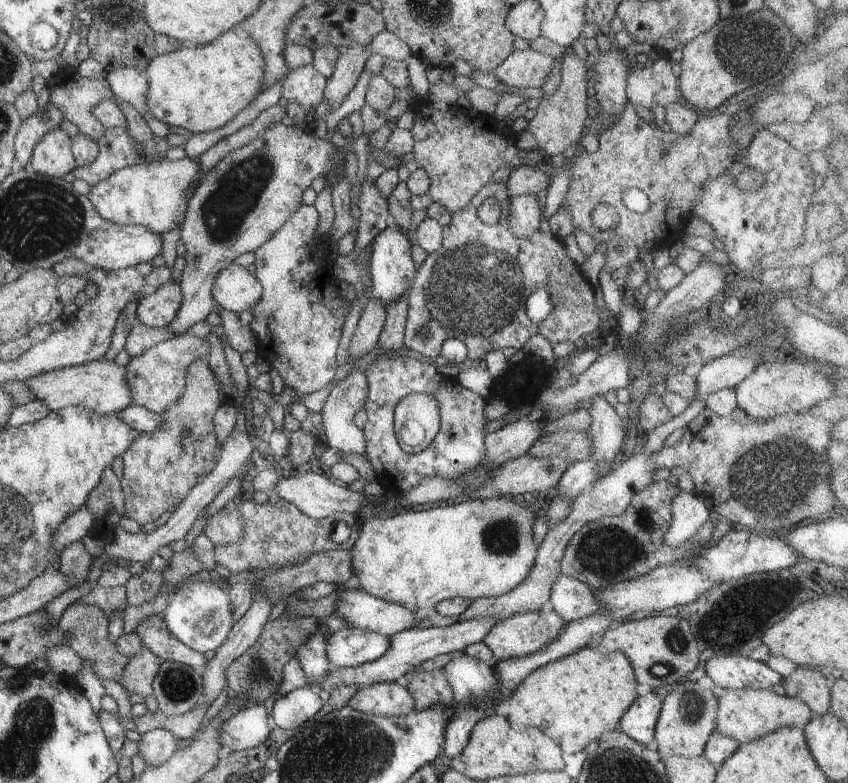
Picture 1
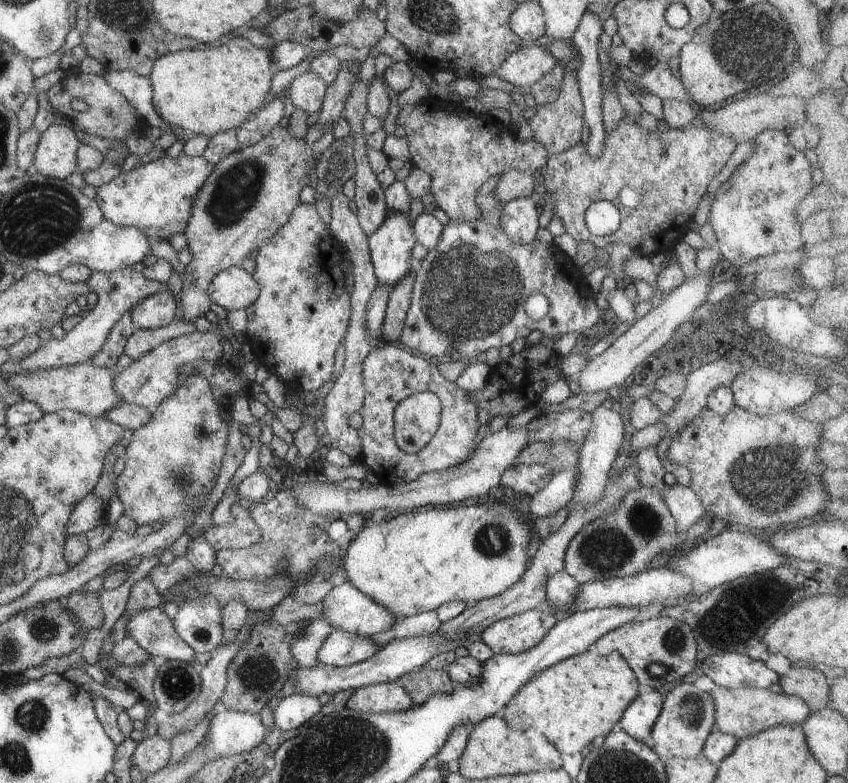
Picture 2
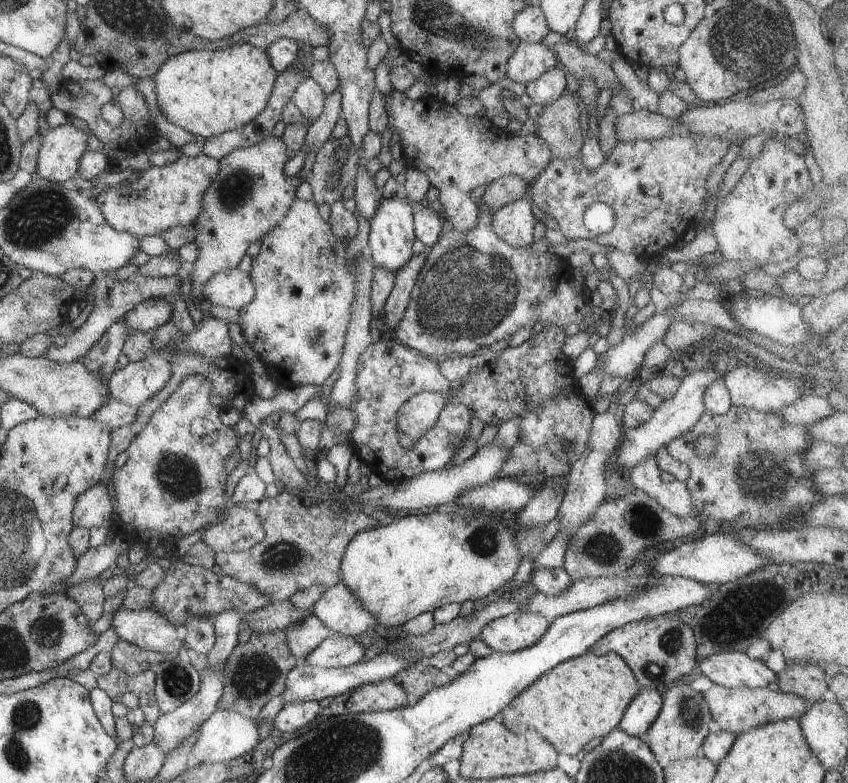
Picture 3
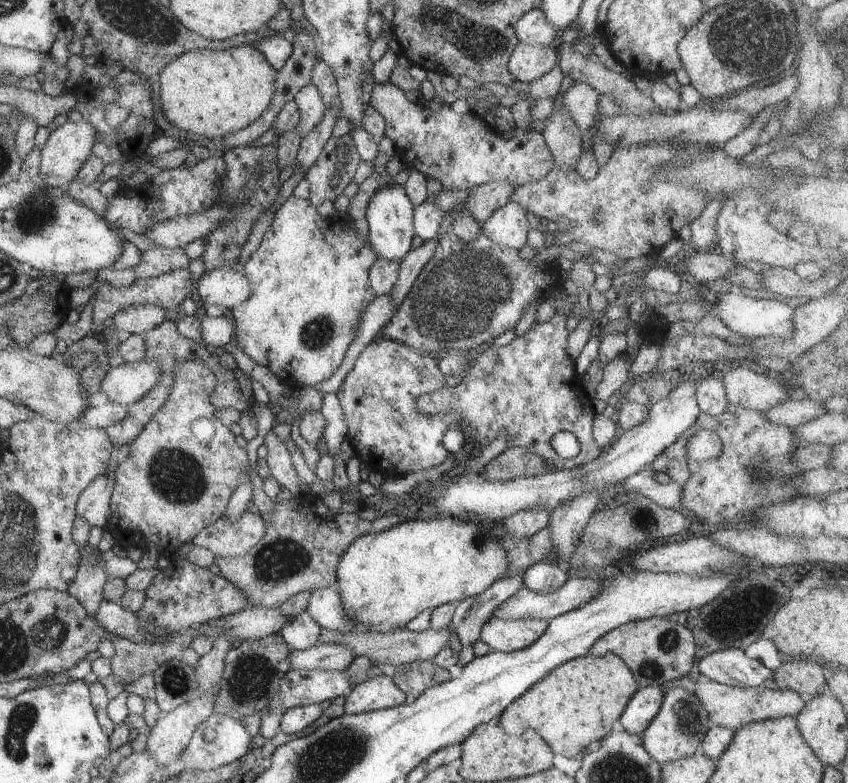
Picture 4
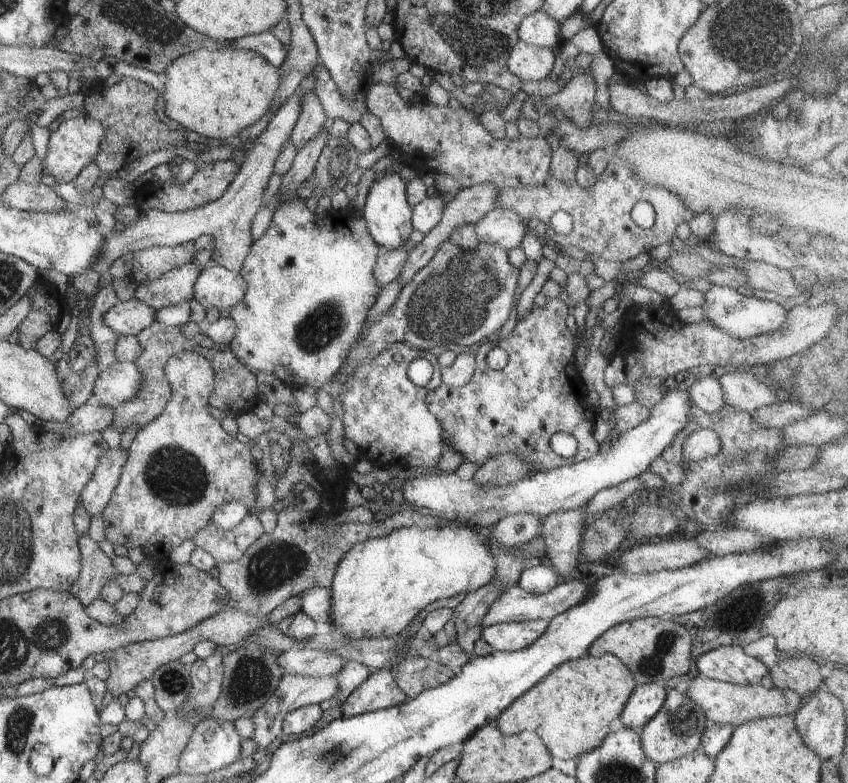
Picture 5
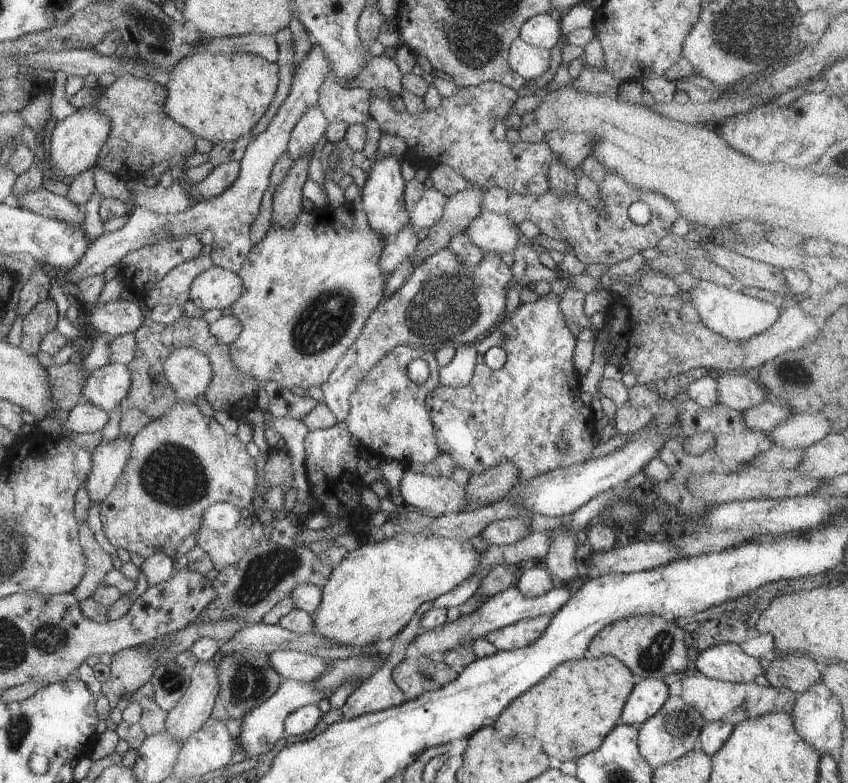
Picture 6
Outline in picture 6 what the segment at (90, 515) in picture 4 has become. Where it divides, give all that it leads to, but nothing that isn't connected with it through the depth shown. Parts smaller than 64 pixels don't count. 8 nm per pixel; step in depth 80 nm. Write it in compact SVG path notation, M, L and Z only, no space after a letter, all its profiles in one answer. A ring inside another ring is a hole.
M121 434L110 442L101 442L93 449L90 474L86 477L92 501L101 503L111 492L129 461L133 436Z

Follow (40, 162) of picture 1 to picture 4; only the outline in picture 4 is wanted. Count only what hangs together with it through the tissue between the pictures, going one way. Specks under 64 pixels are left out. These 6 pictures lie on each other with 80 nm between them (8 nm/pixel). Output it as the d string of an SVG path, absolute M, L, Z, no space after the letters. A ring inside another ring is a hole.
M81 119L78 122L67 120L56 130L50 133L50 136L41 150L41 169L38 174L38 180L46 186L59 187L66 186L76 180L82 165L92 155L92 146L96 142L97 130L86 120Z

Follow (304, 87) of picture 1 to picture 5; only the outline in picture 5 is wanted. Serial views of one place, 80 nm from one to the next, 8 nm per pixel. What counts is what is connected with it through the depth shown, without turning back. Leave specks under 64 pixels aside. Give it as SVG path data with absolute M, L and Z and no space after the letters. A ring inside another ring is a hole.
M314 92L306 93L301 102L300 116L292 129L289 140L299 151L307 142L318 136L318 133L328 130L331 121Z

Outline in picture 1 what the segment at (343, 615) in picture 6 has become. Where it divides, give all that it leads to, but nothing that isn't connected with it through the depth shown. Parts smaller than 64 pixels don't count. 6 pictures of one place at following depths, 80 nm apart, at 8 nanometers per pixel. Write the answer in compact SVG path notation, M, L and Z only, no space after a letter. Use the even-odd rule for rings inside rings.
M496 496L489 499L458 500L454 504L434 506L434 508L428 508L428 510L408 510L408 512L402 512L402 514L396 514L396 516L386 519L378 518L378 516L369 518L364 517L360 520L359 524L360 535L353 545L353 548L350 549L350 554L352 554L352 567L354 568L355 575L353 583L363 592L371 596L400 604L400 606L406 606L408 610L423 610L424 608L434 610L438 602L455 597L468 598L474 601L484 597L503 596L514 590L518 584L522 584L524 580L526 580L528 574L530 574L530 570L534 568L538 550L540 550L540 544L534 541L533 532L535 522L533 519L538 518L540 513L534 513L526 507L527 505L524 504L521 498Z

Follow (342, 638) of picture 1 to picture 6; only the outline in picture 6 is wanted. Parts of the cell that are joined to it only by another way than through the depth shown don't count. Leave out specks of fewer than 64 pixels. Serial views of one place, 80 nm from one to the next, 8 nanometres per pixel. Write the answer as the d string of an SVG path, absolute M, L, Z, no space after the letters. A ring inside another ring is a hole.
M274 651L268 656L270 666L280 676L307 683L312 683L322 676L330 662L300 651Z

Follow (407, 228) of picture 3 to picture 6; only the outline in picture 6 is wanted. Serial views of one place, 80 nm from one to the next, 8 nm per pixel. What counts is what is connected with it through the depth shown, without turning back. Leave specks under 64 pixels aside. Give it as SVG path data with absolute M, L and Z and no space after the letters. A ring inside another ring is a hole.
M379 152L373 159L374 163L364 187L360 189L361 201L358 205L367 214L368 222L376 232L379 232L384 238L393 237L406 226L406 223L410 223L403 199L405 182L400 171L403 159L392 155L382 155Z

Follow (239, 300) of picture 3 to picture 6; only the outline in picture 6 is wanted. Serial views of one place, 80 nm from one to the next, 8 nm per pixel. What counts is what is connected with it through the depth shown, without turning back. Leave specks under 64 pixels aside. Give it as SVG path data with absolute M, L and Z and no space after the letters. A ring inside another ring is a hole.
M214 265L194 278L190 285L189 300L203 311L212 308L223 310L232 306L242 291L243 284L237 273Z

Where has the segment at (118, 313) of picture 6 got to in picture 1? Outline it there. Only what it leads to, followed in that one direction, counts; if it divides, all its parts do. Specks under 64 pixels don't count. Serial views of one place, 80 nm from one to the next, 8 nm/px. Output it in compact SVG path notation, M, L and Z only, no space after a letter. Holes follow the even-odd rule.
M172 279L154 294L138 301L138 322L146 327L163 329L176 319L182 304L182 288Z

